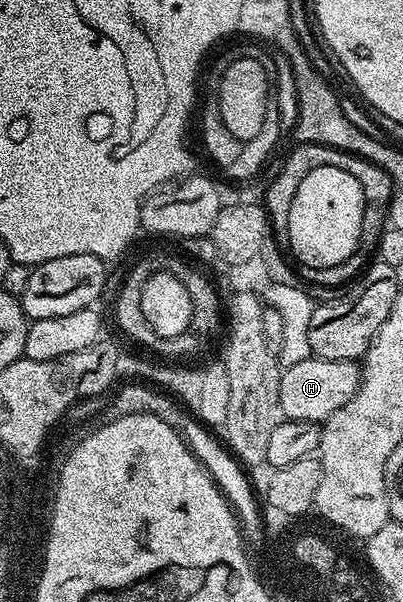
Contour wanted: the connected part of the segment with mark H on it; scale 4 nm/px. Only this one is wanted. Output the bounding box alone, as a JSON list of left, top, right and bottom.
[278,359,362,422]

